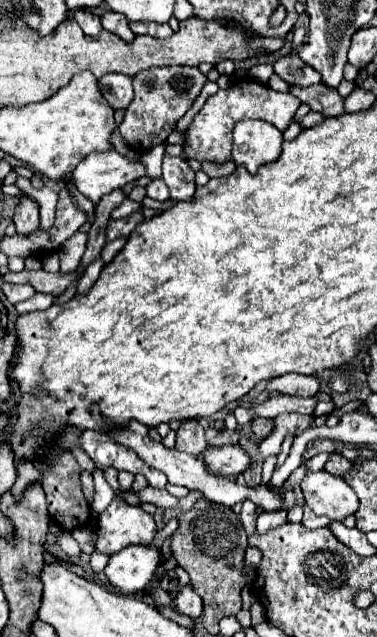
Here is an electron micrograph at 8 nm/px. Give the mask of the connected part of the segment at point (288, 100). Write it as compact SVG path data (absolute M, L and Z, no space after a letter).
M251 77L237 79L227 89L221 89L215 95L211 95L205 101L203 109L195 115L191 127L187 129L187 143L183 145L185 159L197 159L201 163L203 161L211 161L211 163L231 161L235 123L239 123L243 119L261 119L261 121L267 121L267 123L275 125L277 129L285 131L299 105L301 105L301 101L297 97L293 97L291 93L273 91L271 87L261 85Z

